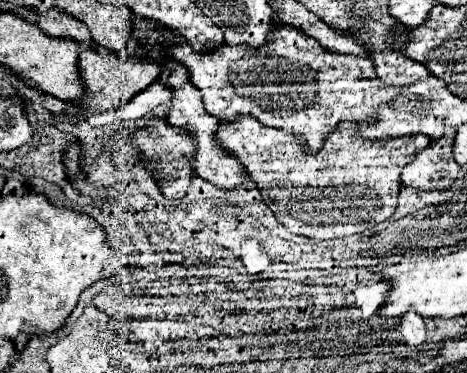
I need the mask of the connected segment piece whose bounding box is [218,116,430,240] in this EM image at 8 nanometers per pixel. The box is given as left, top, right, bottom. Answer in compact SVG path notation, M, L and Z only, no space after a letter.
M244 116L236 122L222 122L218 128L220 144L232 152L238 162L248 170L254 178L268 206L274 206L274 214L278 222L282 222L290 232L308 236L314 240L330 240L352 236L362 230L372 228L374 224L390 218L396 208L400 174L402 168L414 160L414 156L430 144L430 138L424 134L408 134L398 138L382 138L382 140L366 140L356 136L356 124L342 122L338 128L324 140L320 152L308 154L302 148L302 142L290 132L280 132L278 128L268 128L258 120Z

